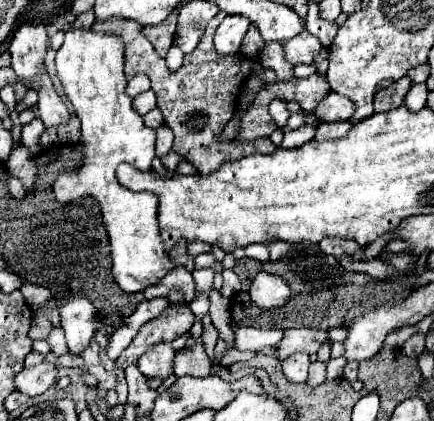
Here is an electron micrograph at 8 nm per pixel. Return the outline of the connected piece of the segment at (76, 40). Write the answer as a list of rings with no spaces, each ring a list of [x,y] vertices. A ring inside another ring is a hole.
[[[82,29],[66,31],[64,43],[56,51],[56,73],[80,119],[84,159],[78,169],[58,173],[52,191],[60,203],[76,201],[86,195],[94,197],[108,231],[116,283],[126,293],[144,291],[146,287],[160,283],[176,263],[166,253],[158,231],[158,197],[154,193],[132,193],[116,179],[116,167],[121,162],[130,163],[140,171],[150,171],[156,139],[154,129],[144,125],[142,117],[132,107],[132,97],[126,93],[122,39]]]

